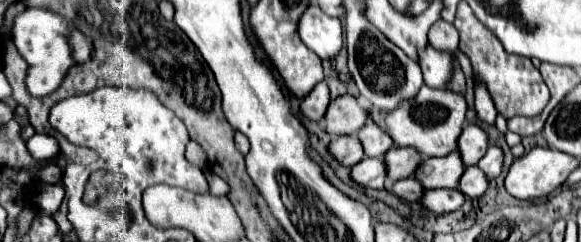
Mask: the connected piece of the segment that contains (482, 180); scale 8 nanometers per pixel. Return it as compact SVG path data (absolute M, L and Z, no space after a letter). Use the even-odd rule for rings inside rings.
M469 166L459 178L457 190L467 198L479 198L487 190L487 186L489 186L487 176L483 176L483 172L479 172L477 166Z

